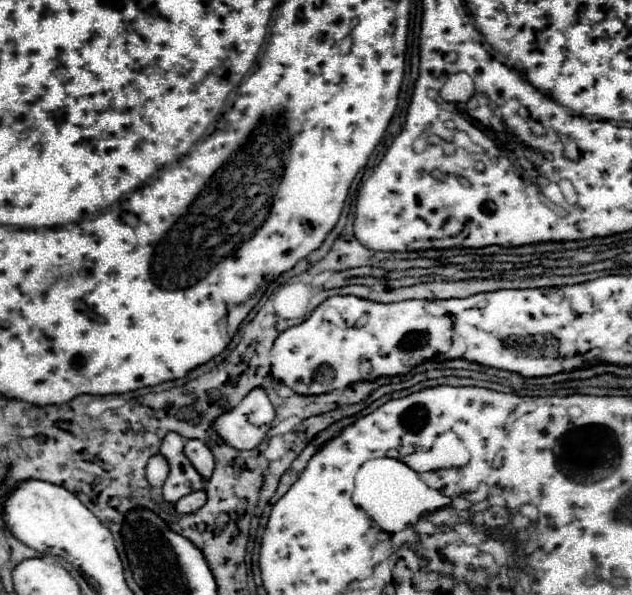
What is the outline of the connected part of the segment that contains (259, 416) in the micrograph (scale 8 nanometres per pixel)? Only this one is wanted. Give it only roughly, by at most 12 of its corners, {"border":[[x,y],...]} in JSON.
{"border":[[255,387],[215,431],[231,447],[267,437],[275,409]]}

